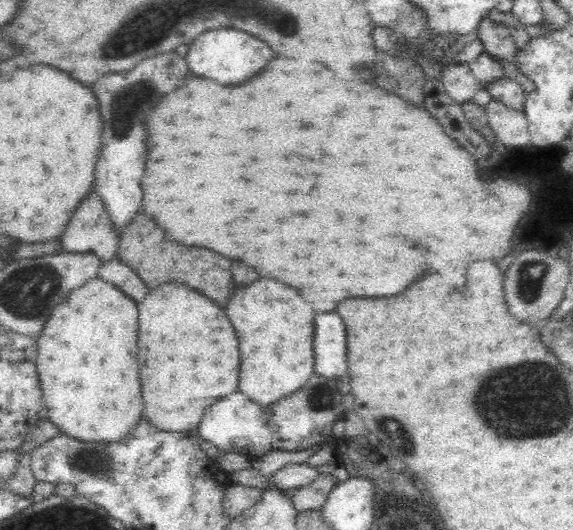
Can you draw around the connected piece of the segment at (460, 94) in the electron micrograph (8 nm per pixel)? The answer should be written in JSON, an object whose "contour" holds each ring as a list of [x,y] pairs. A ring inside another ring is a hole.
{"contour":[[[467,63],[449,65],[441,72],[439,79],[449,97],[460,104],[471,101],[475,93],[481,88]]]}

